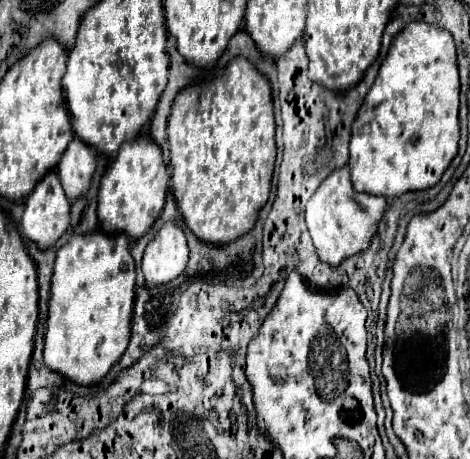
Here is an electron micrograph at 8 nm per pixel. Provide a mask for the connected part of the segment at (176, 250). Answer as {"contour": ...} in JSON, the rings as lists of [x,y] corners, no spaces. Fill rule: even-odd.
{"contour":[[[166,222],[146,246],[142,272],[146,286],[158,286],[180,276],[188,262],[188,244],[182,228],[176,222]]]}

